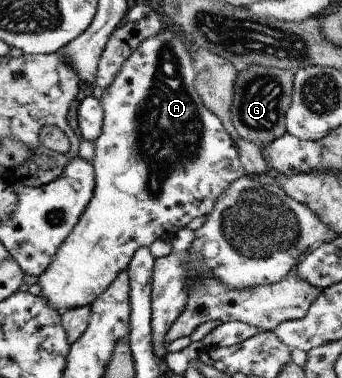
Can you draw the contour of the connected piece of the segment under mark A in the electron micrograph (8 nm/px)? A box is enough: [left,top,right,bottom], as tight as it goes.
[37,30,244,314]

